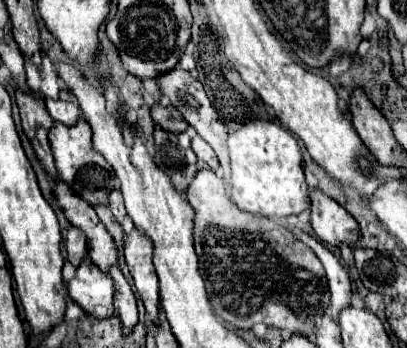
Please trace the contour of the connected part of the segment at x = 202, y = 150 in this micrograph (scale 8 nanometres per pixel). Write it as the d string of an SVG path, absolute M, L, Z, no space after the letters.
M194 137L192 139L192 149L194 149L194 153L198 155L198 159L200 161L204 161L212 171L216 171L218 169L218 159L216 159L216 153L212 153L212 147L202 139L202 137Z

